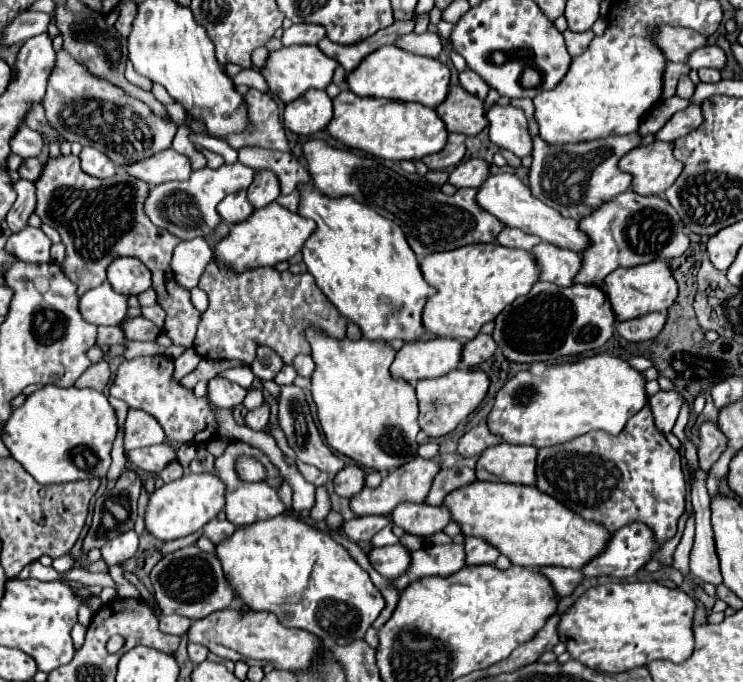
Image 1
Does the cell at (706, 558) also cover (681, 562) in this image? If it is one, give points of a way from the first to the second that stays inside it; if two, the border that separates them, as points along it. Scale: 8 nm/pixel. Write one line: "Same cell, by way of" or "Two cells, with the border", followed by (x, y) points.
Two cells, with the border (690, 572), (689, 554), (691, 553), (691, 548), (694, 542), (696, 530), (696, 520), (694, 513)

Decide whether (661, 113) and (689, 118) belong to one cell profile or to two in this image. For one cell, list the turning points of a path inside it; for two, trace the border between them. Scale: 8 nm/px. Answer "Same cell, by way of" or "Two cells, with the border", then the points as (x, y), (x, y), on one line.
Two cells, with the border (655, 134), (675, 112), (685, 110), (690, 103)

